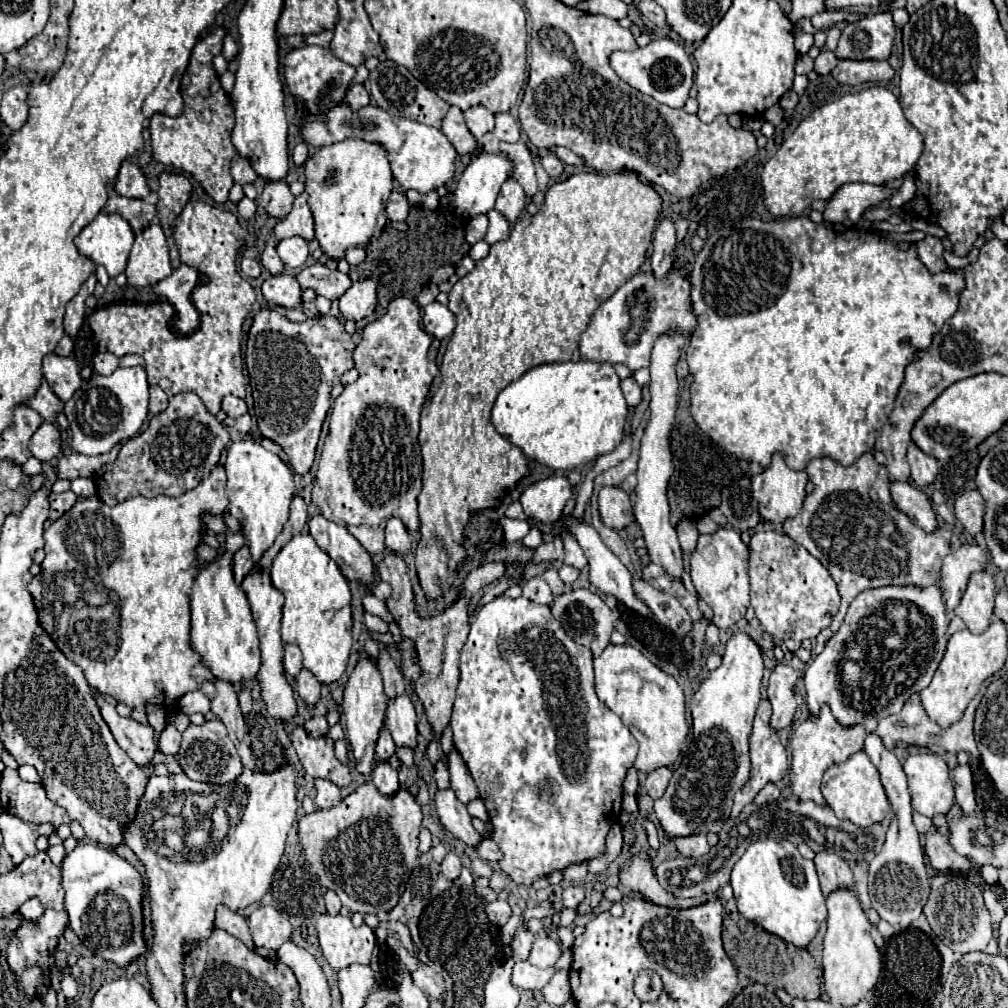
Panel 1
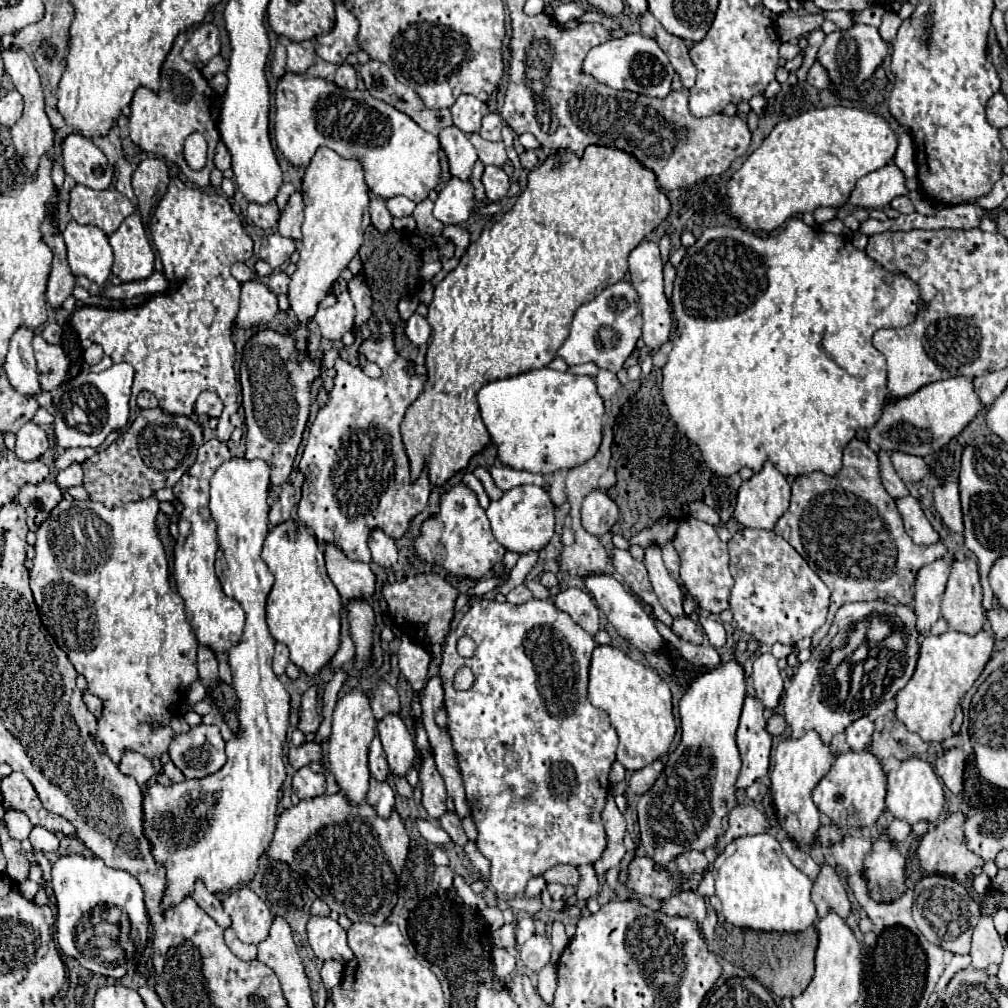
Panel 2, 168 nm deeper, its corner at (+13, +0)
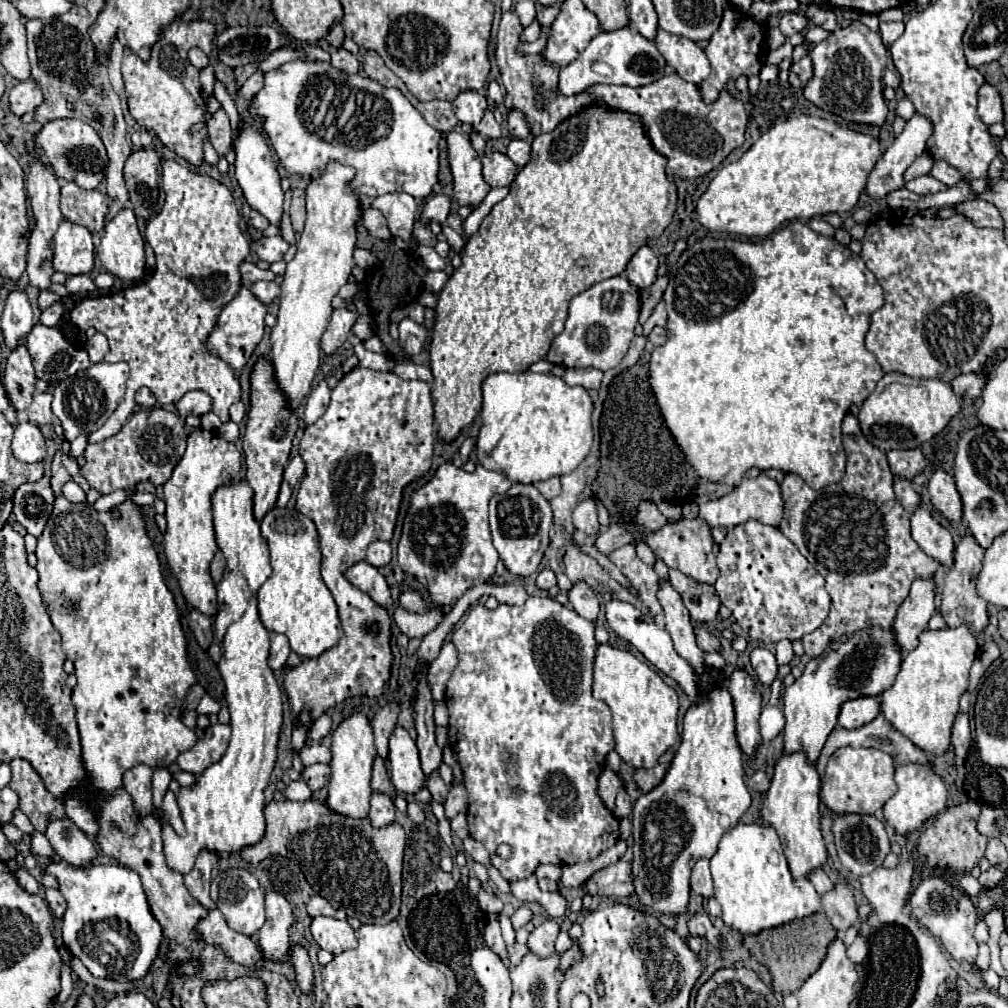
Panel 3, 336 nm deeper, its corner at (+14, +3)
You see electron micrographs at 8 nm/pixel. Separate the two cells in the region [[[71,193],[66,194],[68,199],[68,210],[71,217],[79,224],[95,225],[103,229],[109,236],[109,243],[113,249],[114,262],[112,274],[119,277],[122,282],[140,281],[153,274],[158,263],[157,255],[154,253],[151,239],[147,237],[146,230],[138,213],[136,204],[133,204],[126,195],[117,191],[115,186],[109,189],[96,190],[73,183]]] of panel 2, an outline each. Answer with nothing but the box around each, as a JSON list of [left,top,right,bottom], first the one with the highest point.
[[66,183,137,236],[109,212,158,282]]

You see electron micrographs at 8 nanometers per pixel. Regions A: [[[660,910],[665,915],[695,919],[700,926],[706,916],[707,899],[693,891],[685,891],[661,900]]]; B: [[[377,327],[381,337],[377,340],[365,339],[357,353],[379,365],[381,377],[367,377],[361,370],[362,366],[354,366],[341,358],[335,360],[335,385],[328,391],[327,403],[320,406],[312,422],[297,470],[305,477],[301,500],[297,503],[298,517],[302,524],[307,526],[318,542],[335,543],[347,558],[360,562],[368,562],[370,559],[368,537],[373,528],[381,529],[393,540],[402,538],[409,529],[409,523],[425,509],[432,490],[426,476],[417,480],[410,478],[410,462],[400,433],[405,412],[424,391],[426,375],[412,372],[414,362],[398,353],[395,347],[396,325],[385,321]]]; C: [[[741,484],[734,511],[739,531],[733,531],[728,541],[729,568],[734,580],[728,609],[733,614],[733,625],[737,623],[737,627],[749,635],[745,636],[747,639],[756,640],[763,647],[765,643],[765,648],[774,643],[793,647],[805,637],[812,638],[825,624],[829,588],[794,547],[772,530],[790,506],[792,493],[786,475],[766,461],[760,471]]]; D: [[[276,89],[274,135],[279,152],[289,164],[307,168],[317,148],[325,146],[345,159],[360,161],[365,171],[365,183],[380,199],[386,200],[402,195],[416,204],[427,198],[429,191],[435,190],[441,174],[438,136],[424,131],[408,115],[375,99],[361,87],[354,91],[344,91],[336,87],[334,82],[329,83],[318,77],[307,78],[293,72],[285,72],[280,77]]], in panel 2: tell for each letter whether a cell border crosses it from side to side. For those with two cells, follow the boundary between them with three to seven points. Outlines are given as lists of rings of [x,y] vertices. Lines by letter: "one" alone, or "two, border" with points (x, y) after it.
A: one
B: one
C: two, border (739, 527), (755, 528), (771, 530)
D: one

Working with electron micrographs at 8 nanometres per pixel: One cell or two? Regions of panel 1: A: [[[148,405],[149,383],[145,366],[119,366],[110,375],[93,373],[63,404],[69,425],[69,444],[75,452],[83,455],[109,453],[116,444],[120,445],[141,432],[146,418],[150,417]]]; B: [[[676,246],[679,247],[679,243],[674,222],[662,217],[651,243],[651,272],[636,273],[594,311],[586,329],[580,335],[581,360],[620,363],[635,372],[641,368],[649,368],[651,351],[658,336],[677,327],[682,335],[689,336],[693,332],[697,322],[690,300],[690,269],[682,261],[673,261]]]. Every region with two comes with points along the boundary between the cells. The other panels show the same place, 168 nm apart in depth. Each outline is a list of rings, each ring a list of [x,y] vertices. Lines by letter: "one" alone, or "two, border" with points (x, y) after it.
A: one
B: two, border (675, 262), (673, 269), (661, 279), (656, 278), (651, 271)

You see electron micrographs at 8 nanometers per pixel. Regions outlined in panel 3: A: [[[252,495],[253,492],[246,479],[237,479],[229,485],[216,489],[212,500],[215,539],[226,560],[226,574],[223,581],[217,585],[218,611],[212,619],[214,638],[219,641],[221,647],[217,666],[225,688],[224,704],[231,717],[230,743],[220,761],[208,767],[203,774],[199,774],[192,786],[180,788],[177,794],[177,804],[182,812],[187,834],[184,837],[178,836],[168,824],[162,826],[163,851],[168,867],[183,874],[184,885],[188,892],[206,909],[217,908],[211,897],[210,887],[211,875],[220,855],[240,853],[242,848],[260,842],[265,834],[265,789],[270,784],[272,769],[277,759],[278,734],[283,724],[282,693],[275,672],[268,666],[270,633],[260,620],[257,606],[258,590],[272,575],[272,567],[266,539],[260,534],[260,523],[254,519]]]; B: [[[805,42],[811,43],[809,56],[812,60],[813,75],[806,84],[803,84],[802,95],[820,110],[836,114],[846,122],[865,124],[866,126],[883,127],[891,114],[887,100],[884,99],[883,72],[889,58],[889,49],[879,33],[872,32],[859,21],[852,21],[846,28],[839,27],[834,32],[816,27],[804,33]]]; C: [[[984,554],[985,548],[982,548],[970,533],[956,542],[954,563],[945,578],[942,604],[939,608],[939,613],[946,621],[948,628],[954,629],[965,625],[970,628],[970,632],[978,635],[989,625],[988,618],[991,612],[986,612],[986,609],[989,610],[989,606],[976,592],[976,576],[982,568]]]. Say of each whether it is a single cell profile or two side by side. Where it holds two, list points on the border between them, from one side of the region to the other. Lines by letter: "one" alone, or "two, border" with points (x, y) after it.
A: two, border (219, 856), (210, 848), (204, 848), (195, 858), (193, 865), (183, 875)
B: two, border (832, 32), (828, 37), (816, 43), (810, 50)
C: one

